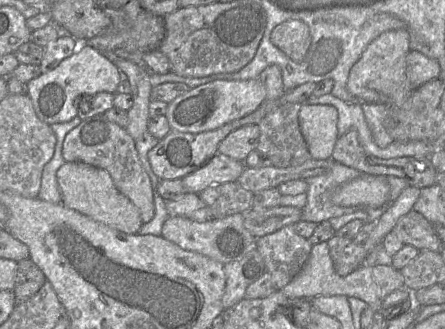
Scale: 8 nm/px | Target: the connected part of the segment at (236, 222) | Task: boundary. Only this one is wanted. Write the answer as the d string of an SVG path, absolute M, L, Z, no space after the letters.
M234 214L205 222L197 222L180 216L169 216L163 224L161 237L184 250L197 252L223 265L257 248L256 238L244 226L243 214Z

